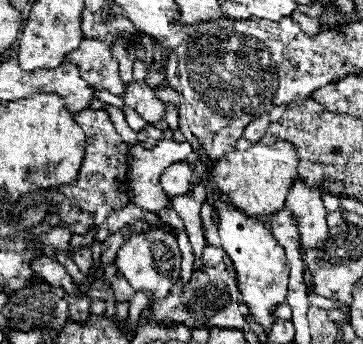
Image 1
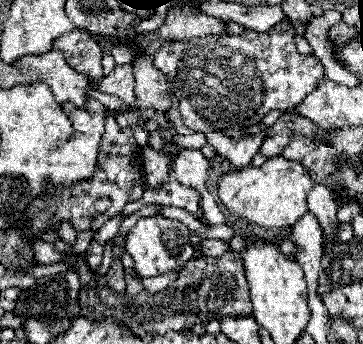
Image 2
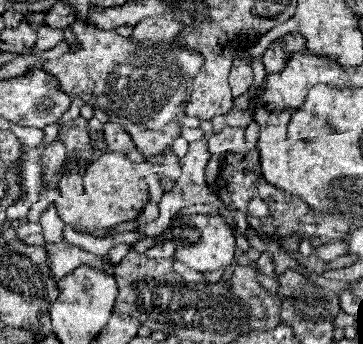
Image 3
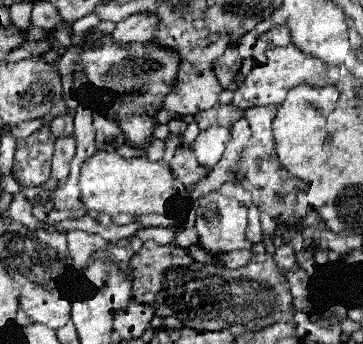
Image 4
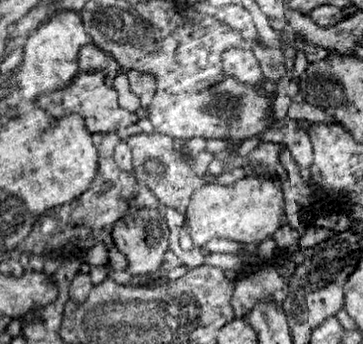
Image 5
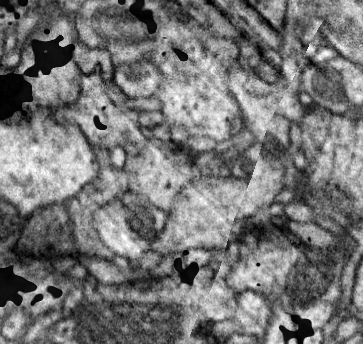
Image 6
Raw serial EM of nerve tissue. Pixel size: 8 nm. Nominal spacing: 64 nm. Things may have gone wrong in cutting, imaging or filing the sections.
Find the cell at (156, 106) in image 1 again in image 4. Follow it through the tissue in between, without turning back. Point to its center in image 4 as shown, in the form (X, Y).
(226, 69)

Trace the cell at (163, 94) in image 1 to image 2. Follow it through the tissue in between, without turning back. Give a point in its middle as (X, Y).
(154, 90)

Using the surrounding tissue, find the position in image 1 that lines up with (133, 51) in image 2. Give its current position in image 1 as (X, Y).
(151, 65)

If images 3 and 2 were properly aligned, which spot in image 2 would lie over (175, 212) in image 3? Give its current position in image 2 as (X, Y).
(186, 211)

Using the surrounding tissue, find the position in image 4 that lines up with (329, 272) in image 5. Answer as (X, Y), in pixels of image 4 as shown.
(37, 276)

